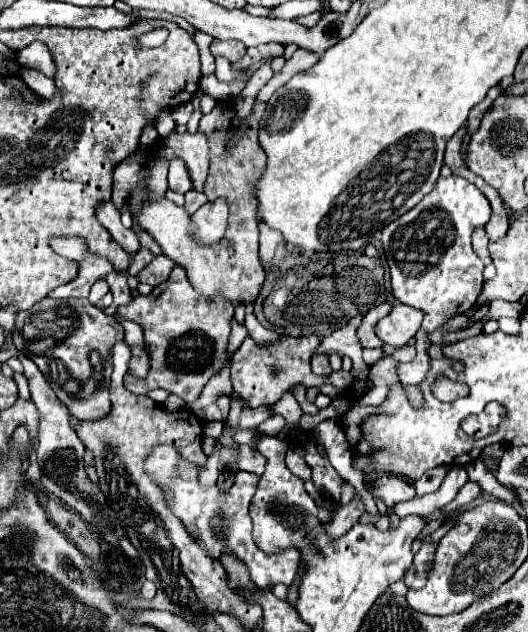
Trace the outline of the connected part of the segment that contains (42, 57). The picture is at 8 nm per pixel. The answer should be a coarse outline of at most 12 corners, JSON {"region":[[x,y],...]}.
{"region":[[36,41],[17,53],[19,64],[54,79],[48,47]]}

